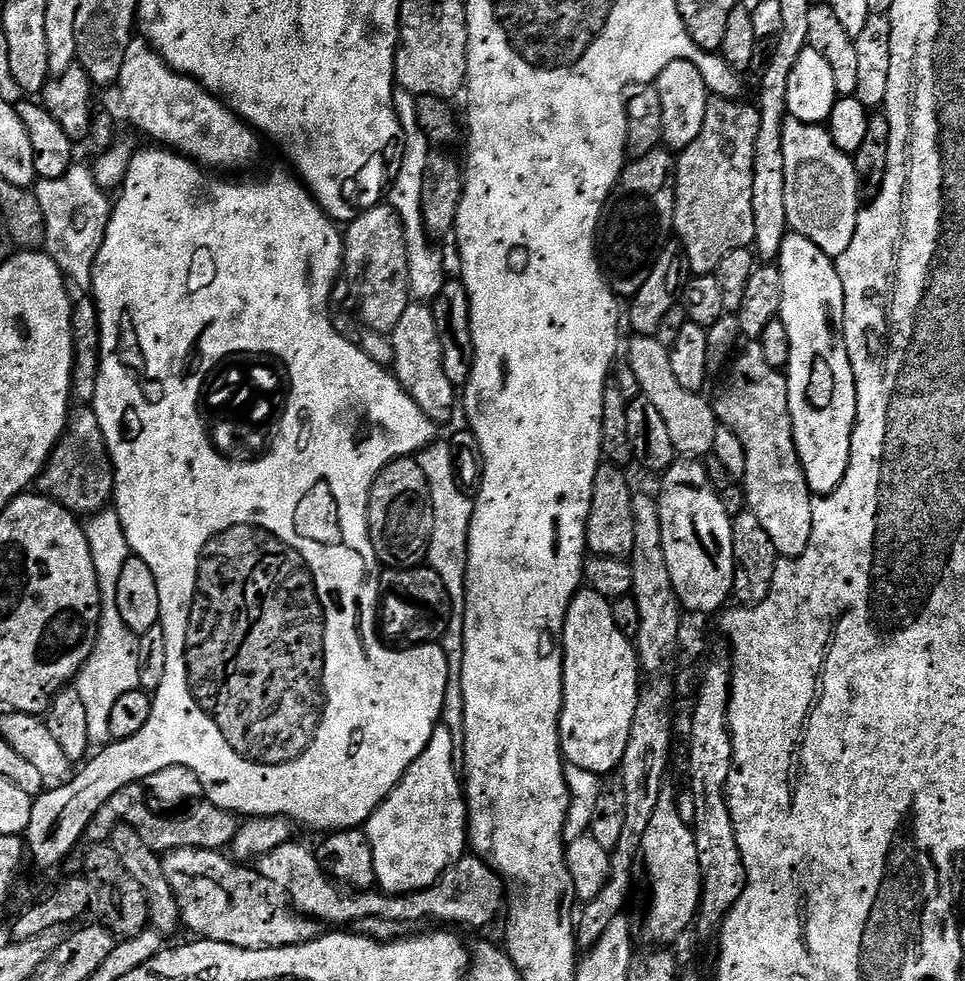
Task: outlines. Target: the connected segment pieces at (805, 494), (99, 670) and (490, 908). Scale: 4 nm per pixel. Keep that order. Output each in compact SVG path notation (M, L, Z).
M758 342L747 345L749 348L731 361L732 369L724 380L724 385L716 392L714 407L717 421L723 427L738 434L738 442L746 450L746 470L742 477L744 502L747 511L762 522L766 534L770 534L770 542L774 542L777 557L795 558L806 550L810 542L812 529L812 502L814 494L808 489L806 476L800 465L798 450L792 437L792 419L790 418L790 398L788 397L788 378L781 369L770 366L766 362L766 354L762 354L762 346Z
M114 510L97 512L87 517L84 524L86 540L90 542L90 552L94 558L94 566L98 574L100 587L100 629L94 650L84 663L84 669L74 681L74 687L82 694L82 702L86 709L86 722L89 723L91 745L101 748L111 743L109 734L110 713L114 702L122 698L122 694L130 694L140 688L138 678L138 646L137 633L131 632L122 622L122 613L118 611L118 578L122 578L122 566L126 566L130 549L126 542L126 530L122 530L122 522Z
M296 843L283 844L278 846L278 850L270 850L270 854L261 856L258 871L268 879L273 889L281 888L290 902L298 902L295 911L317 922L329 920L332 926L352 926L362 920L390 920L406 924L414 920L436 919L446 920L450 926L465 924L468 928L484 928L506 908L505 877L479 854L465 854L439 883L426 890L390 896L379 890L341 890L325 870L318 870L320 864L314 864L317 853L304 844Z

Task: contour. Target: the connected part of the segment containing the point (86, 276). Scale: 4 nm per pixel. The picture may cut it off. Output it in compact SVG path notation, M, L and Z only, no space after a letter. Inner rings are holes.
M74 166L62 178L40 180L34 188L44 215L46 251L56 265L64 271L65 280L84 290L91 289L96 259L106 238L108 220L113 205L108 204L109 193L98 186L95 171L91 167Z

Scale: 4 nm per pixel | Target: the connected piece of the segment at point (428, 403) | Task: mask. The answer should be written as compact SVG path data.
M410 302L402 313L398 326L390 333L394 346L394 362L392 368L400 385L408 391L410 398L418 402L422 414L426 414L437 426L457 415L458 390L446 378L446 370L442 370L442 342L438 334L438 322L434 318L431 307L424 302Z

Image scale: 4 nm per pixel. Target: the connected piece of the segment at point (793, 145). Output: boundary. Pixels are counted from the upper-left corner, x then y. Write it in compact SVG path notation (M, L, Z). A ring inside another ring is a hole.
M791 118L784 121L782 154L786 158L786 218L789 229L810 238L810 242L814 242L814 246L827 256L841 256L854 238L856 217L862 207L862 189L853 157L834 146L827 127L803 124L801 120Z

